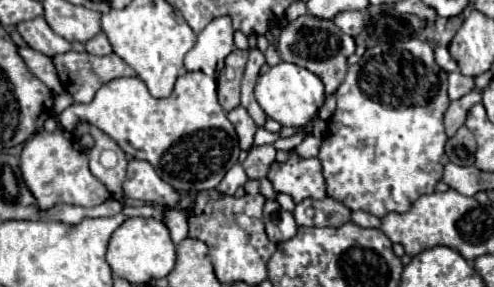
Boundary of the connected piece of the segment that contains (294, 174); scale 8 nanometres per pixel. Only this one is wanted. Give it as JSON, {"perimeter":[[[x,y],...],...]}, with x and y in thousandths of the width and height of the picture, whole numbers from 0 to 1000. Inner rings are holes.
{"perimeter":[[[589,530],[589,551],[577,571],[557,564],[549,578],[540,620],[549,627],[557,669],[585,676],[597,697],[597,711],[605,711],[617,690],[650,697],[662,683],[650,571],[642,551],[613,557],[597,530]]]}

